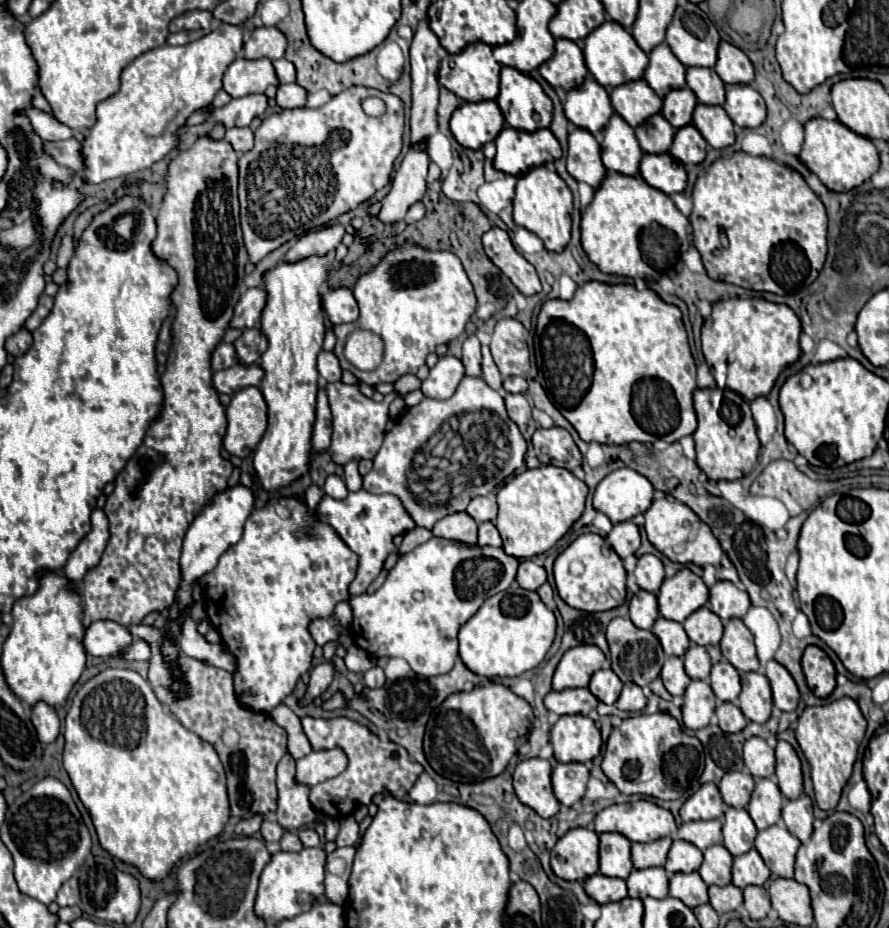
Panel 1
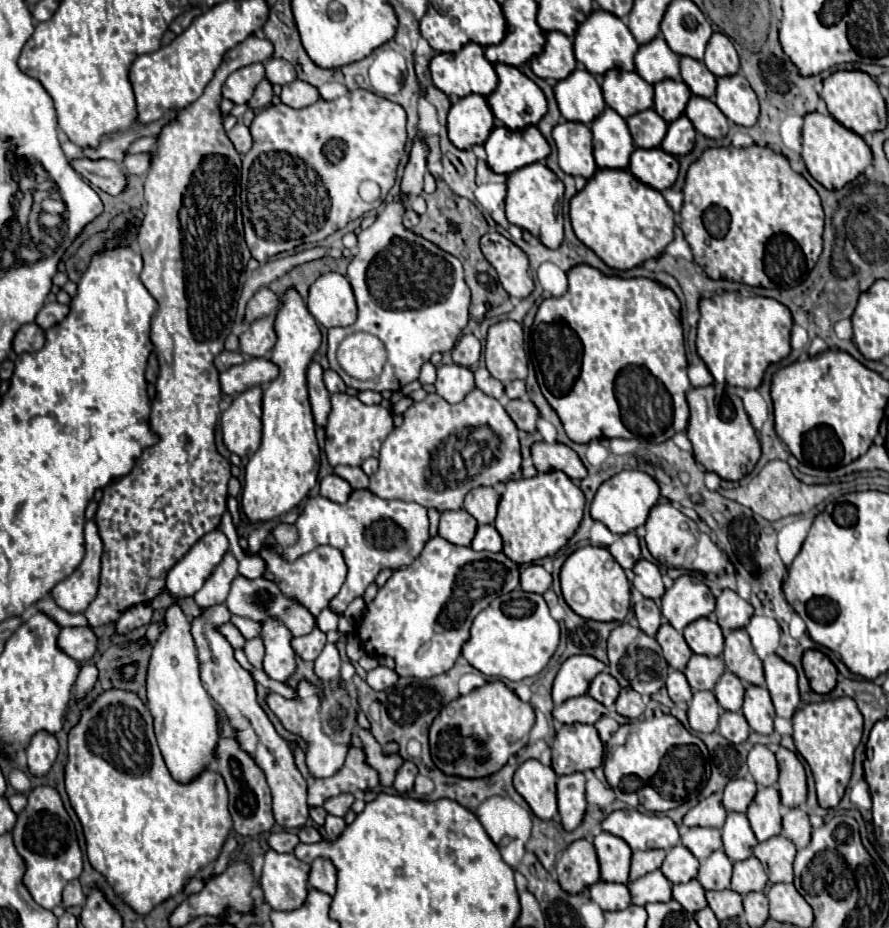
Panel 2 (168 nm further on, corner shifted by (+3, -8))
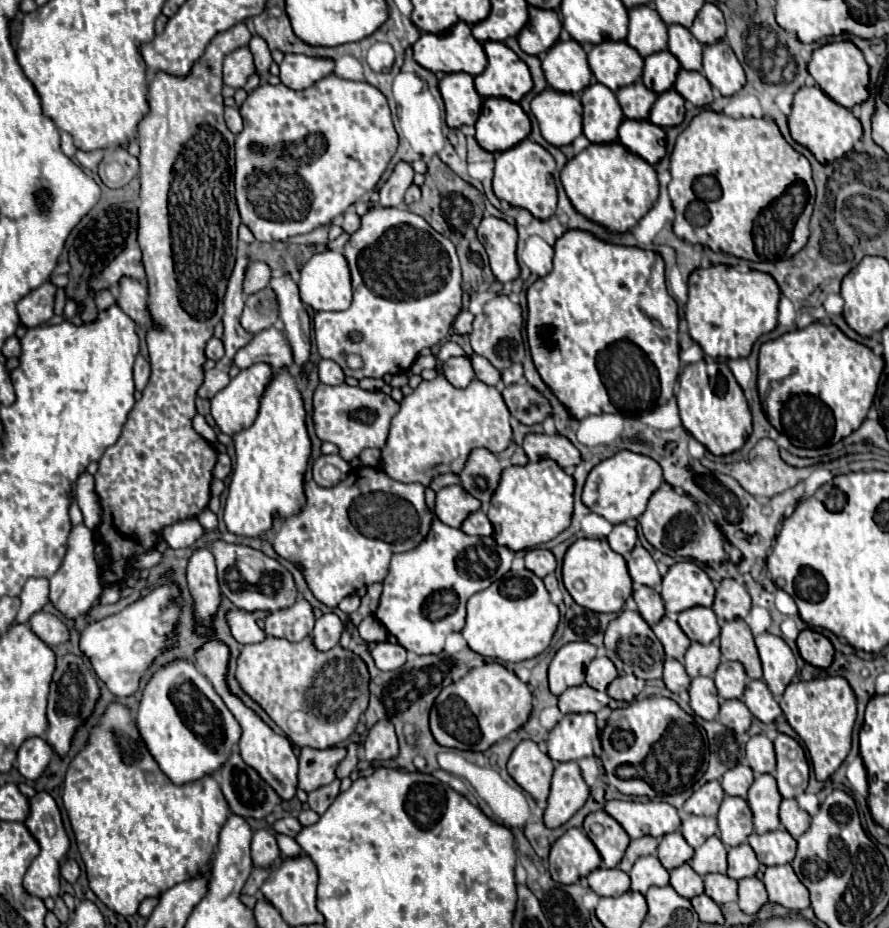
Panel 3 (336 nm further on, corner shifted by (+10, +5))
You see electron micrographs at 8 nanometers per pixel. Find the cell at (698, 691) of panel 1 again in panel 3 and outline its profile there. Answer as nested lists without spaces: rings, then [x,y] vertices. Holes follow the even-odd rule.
[[[694,678],[690,684],[690,706],[696,716],[704,720],[714,720],[718,714],[718,690],[712,678]]]

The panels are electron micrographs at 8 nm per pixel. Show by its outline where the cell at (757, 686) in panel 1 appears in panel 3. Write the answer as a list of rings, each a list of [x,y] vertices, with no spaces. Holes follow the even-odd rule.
[[[750,680],[744,692],[744,704],[764,724],[772,724],[782,714],[776,698],[770,694],[770,688],[764,680]]]

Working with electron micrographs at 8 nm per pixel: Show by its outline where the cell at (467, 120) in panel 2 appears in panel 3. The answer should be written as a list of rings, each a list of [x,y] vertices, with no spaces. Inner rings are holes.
[[[466,72],[446,74],[438,88],[446,106],[446,124],[450,128],[460,128],[464,124],[474,126],[482,106],[482,96],[474,88],[474,78]]]

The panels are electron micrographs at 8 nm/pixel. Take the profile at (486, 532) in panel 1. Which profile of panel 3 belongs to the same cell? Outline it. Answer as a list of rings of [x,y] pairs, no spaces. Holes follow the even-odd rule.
[[[476,510],[474,514],[470,514],[462,526],[460,526],[462,532],[466,534],[476,534],[476,536],[492,536],[492,524],[488,520],[488,516],[482,512],[482,510]]]

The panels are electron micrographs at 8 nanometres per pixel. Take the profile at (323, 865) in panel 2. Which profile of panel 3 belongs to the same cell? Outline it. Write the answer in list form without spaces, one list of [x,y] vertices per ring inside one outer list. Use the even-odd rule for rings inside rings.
[[[276,834],[276,842],[278,842],[278,846],[280,846],[280,852],[282,852],[284,856],[288,856],[288,858],[302,854],[302,850],[300,850],[298,842],[296,842],[292,836],[286,836],[286,834]]]

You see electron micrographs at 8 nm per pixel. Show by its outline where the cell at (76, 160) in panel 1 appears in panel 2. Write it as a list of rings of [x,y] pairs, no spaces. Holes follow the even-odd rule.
[[[87,157],[81,159],[71,159],[69,165],[93,187],[99,187],[101,191],[109,195],[117,195],[125,189],[125,175],[121,173],[119,165],[109,159],[99,159],[91,161]]]

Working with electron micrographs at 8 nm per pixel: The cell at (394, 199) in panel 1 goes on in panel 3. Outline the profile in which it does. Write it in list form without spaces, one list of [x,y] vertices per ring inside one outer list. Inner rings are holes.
[[[376,206],[362,216],[362,226],[350,236],[348,244],[344,246],[344,256],[352,270],[354,300],[352,306],[342,312],[316,312],[314,336],[318,354],[334,360],[340,364],[346,376],[354,376],[358,380],[382,378],[384,374],[402,374],[410,370],[422,348],[432,348],[448,336],[452,322],[462,308],[462,276],[454,244],[418,214],[410,214],[400,208]],[[354,334],[360,338],[352,340]],[[344,352],[360,354],[364,366],[360,370],[350,370]]]

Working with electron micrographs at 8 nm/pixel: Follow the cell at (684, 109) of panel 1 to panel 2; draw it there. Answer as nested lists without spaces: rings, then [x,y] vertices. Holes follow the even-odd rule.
[[[661,81],[655,85],[655,111],[667,121],[673,123],[673,119],[677,119],[677,115],[685,113],[687,101],[691,99],[689,95],[689,87],[685,87],[683,81]]]

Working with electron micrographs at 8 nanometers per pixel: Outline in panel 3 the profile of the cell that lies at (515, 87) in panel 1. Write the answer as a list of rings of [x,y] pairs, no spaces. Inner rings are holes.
[[[486,42],[484,52],[488,66],[474,78],[478,94],[520,102],[522,96],[532,90],[528,66],[504,42]]]

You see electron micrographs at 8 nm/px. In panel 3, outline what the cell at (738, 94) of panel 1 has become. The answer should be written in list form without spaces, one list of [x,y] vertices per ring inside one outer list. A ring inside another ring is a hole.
[[[726,40],[704,46],[702,66],[704,76],[710,80],[714,88],[720,90],[722,96],[732,96],[746,84],[744,70]]]

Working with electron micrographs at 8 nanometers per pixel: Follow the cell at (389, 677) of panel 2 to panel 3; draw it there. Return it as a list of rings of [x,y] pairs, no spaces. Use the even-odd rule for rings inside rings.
[[[378,642],[374,644],[372,648],[372,656],[374,656],[374,662],[380,670],[396,670],[400,666],[404,666],[406,662],[406,650],[398,644],[392,644],[392,642]]]

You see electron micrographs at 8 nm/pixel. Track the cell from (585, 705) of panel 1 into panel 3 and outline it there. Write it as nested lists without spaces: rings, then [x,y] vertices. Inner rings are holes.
[[[586,684],[568,688],[558,698],[558,708],[562,714],[584,714],[584,712],[598,712],[608,706],[610,696],[606,692],[598,692]]]

